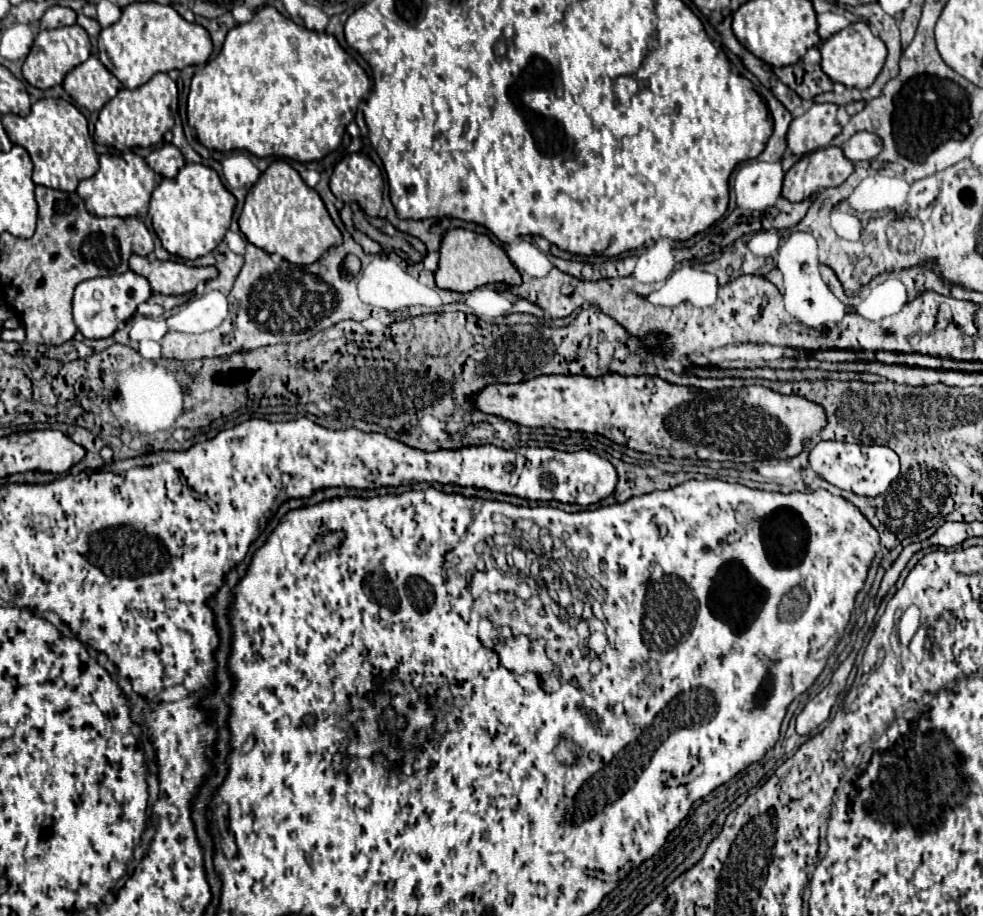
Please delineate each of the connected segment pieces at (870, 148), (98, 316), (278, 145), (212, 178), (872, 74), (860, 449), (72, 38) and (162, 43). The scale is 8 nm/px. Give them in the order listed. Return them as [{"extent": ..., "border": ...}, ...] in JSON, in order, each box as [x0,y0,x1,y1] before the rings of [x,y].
[{"extent":[842,131,882,161],"border":[[[860,131],[842,145],[842,151],[850,161],[874,159],[882,151],[882,139],[876,133]]]},{"extent":[74,271,152,339],"border":[[[126,271],[122,275],[94,277],[82,281],[74,291],[74,323],[86,339],[104,339],[114,335],[120,323],[126,323],[138,309],[140,303],[148,301],[152,287],[146,277]]]},{"extent":[187,7,370,161],"border":[[[262,7],[252,21],[230,29],[218,57],[194,73],[187,98],[188,125],[196,129],[204,147],[222,153],[244,149],[256,157],[318,161],[340,145],[346,125],[354,119],[360,103],[360,81],[370,85],[366,71],[340,47],[334,35],[308,31],[278,9]]]},{"extent":[150,163,236,259],"border":[[[186,163],[174,179],[162,179],[150,201],[152,227],[164,249],[184,259],[198,259],[210,253],[230,227],[236,197],[222,185],[220,175],[198,163]]]},{"extent":[820,21,886,89],"border":[[[858,21],[848,25],[846,29],[842,29],[840,33],[832,35],[824,45],[820,45],[820,53],[822,53],[822,69],[824,73],[836,81],[842,83],[846,87],[856,87],[856,89],[868,89],[874,79],[878,77],[878,73],[884,67],[886,61],[886,45],[880,37],[874,37],[868,23]]]},{"extent":[808,441,900,497],"border":[[[820,441],[816,447],[808,453],[810,469],[826,479],[828,483],[854,491],[858,495],[870,495],[876,497],[888,489],[888,485],[898,477],[900,473],[900,461],[896,453],[882,445],[856,445],[856,443],[840,443],[840,441]]]},{"extent":[22,25,90,89],"border":[[[80,25],[46,29],[46,31],[40,31],[38,37],[34,39],[34,45],[22,65],[22,75],[32,87],[50,89],[60,85],[66,73],[72,71],[76,65],[84,63],[88,57],[90,57],[90,41],[88,41],[88,33]]]},{"extent":[98,3,210,89],"border":[[[130,3],[122,9],[122,17],[102,29],[98,37],[100,61],[126,89],[136,89],[162,71],[168,73],[188,65],[204,65],[210,55],[210,33],[198,23],[188,23],[170,5],[160,3]]]}]

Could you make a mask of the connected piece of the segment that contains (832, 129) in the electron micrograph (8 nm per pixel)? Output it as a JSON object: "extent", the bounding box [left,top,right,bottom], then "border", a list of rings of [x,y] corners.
{"extent":[786,103,842,157],"border":[[[814,103],[804,115],[794,117],[786,133],[788,149],[802,157],[820,147],[828,147],[842,131],[836,123],[836,111],[838,107],[832,103]]]}

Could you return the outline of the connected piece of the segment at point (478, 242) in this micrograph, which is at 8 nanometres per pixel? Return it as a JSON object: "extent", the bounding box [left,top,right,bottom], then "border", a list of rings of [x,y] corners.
{"extent":[436,229,522,293],"border":[[[452,229],[444,235],[440,247],[440,265],[436,273],[436,285],[440,289],[450,289],[458,293],[468,293],[476,287],[488,283],[506,283],[506,285],[520,285],[522,277],[518,269],[508,259],[506,251],[490,241],[488,235],[472,233],[466,229]]]}

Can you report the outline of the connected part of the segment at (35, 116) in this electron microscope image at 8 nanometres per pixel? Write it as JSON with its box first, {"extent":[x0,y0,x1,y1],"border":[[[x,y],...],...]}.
{"extent":[2,99,98,191],"border":[[[40,99],[32,105],[28,117],[4,115],[2,125],[14,145],[24,147],[34,163],[34,183],[74,191],[82,179],[92,177],[98,171],[98,155],[94,151],[94,141],[88,133],[86,117],[64,99]]]}

